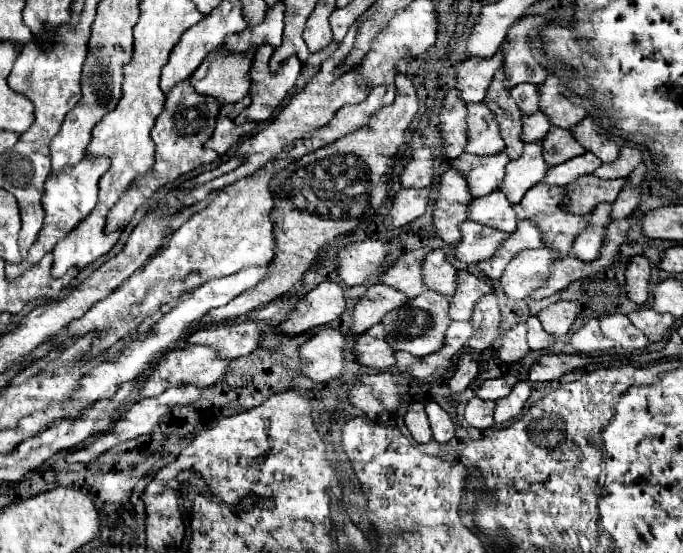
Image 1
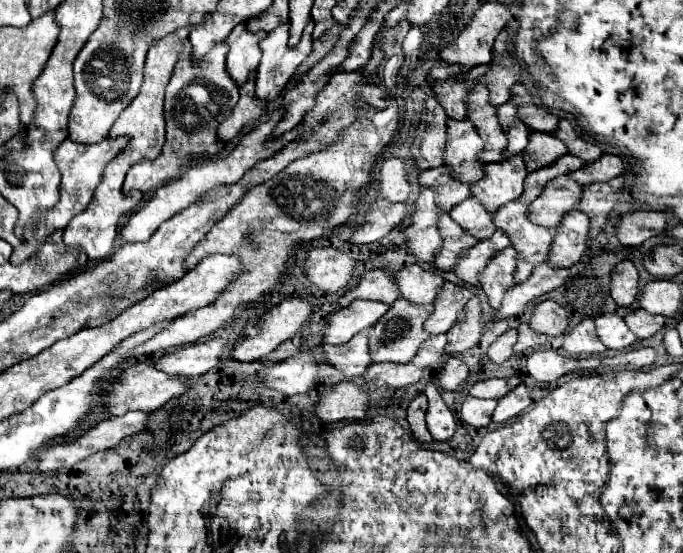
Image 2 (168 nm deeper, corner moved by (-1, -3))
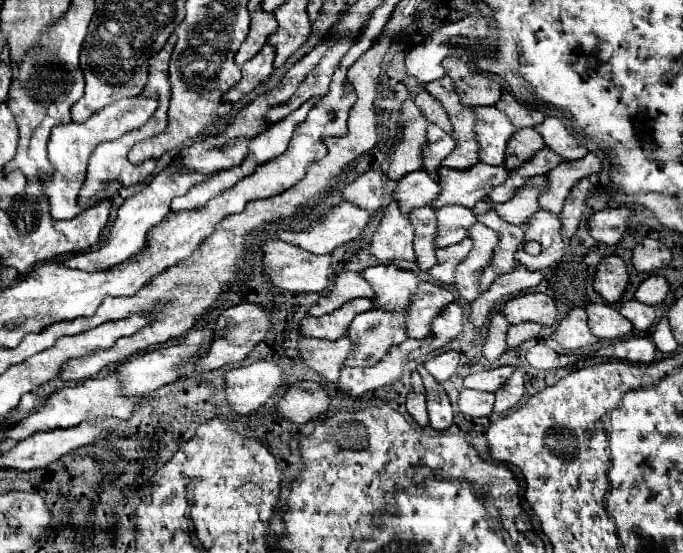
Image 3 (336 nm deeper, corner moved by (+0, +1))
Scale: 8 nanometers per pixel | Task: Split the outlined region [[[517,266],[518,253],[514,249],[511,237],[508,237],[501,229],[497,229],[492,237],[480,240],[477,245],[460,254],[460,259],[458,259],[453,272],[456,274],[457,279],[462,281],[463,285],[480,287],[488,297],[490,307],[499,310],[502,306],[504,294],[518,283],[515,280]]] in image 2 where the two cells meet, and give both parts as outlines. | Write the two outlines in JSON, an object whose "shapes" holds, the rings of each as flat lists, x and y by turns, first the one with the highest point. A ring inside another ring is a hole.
{"shapes":[[[497,229,492,237,480,240,477,245,460,254,453,272,463,285,480,287,479,276,485,266,488,266,491,259,507,247,513,247,511,237,508,237,501,229]],[[507,247,496,254,479,276,480,288,488,297,490,307,499,310,504,294,516,286,518,253,513,247]]]}

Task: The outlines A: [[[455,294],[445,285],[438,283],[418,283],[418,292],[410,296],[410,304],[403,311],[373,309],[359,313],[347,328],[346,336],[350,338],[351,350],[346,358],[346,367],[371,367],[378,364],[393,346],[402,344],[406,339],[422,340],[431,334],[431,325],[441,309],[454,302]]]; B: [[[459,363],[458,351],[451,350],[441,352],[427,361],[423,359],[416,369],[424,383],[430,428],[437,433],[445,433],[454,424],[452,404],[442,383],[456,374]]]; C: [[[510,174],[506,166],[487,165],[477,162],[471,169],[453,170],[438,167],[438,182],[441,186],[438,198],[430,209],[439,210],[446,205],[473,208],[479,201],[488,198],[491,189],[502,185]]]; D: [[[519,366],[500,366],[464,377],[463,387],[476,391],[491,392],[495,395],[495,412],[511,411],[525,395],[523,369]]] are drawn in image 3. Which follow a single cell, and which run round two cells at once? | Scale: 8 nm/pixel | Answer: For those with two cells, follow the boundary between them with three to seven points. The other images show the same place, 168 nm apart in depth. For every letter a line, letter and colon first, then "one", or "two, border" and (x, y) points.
A: two, border (403, 310), (405, 313), (405, 335), (408, 338)
B: two, border (421, 362), (422, 366), (441, 384)
C: one
D: two, border (515, 367), (504, 381), (494, 394)

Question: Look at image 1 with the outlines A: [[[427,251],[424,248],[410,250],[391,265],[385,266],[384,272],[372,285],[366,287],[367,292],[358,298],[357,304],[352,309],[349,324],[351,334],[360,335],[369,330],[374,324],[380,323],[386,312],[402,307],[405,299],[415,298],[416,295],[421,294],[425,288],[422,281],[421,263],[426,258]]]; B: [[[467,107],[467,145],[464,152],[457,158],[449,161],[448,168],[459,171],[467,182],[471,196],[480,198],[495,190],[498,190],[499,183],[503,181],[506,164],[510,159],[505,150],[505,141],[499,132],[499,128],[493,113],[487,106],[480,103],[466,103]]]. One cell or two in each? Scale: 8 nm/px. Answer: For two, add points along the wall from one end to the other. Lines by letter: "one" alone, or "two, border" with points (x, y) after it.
A: two, border (375, 282), (397, 289), (405, 298)
B: two, border (504, 150), (493, 155), (478, 155), (464, 151)

